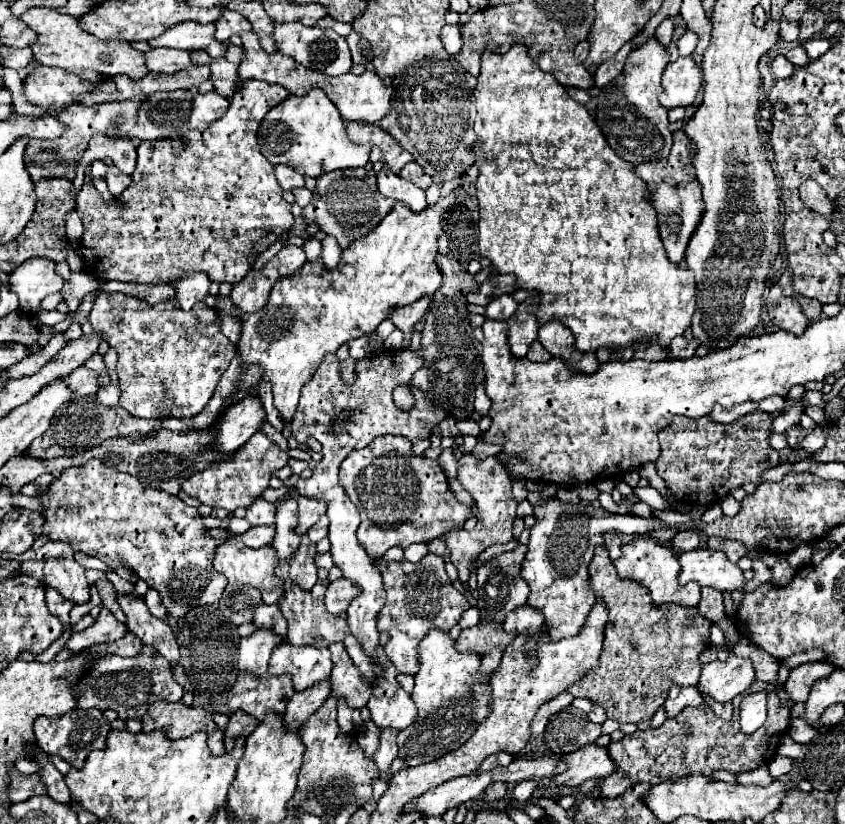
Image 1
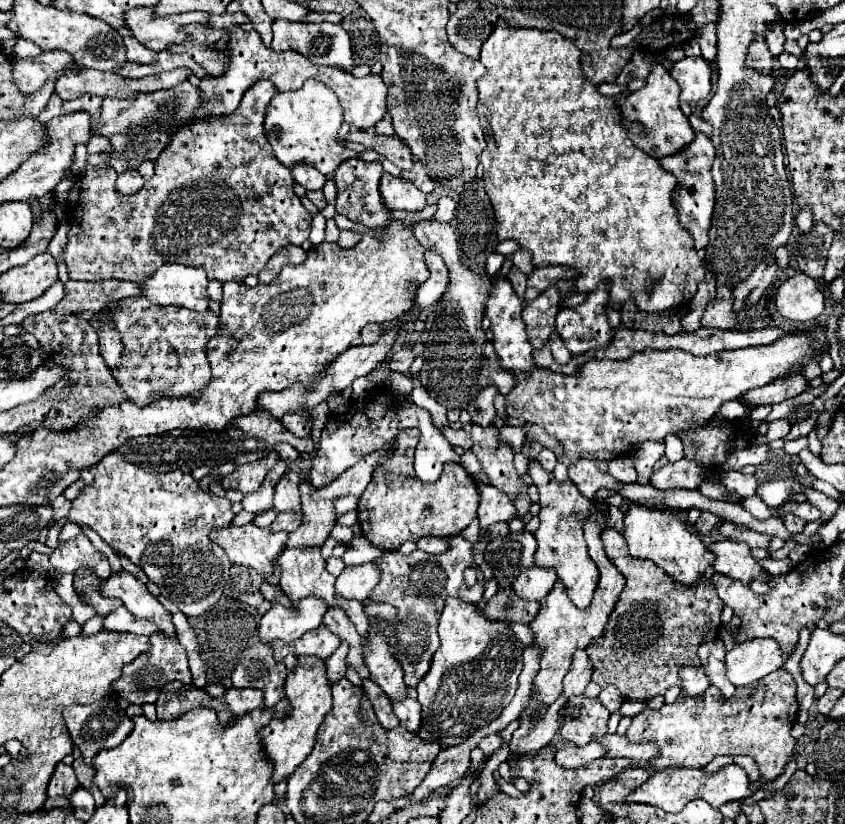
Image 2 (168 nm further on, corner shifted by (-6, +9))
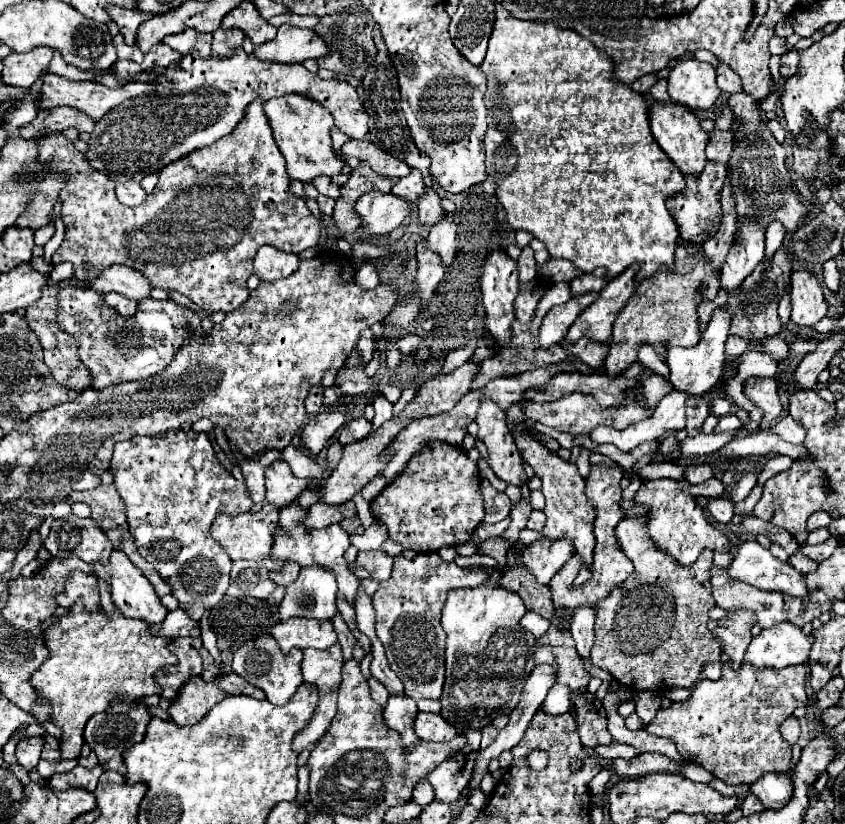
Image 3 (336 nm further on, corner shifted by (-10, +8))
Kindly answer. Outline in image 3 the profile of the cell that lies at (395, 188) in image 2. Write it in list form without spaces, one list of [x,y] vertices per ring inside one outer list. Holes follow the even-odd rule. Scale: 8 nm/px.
[[[370,191],[356,201],[352,211],[362,219],[364,239],[370,239],[400,227],[410,215],[410,205],[392,193],[382,195],[380,191]]]

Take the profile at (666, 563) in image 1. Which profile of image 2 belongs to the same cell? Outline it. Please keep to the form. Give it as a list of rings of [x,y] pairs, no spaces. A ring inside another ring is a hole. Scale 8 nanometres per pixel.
[[[628,504],[624,518],[624,538],[628,544],[628,552],[632,552],[634,558],[652,560],[676,584],[686,588],[698,584],[704,576],[704,570],[714,562],[714,554],[706,548],[702,538],[696,532],[690,532],[688,524],[680,516],[672,514],[672,510],[668,508]]]

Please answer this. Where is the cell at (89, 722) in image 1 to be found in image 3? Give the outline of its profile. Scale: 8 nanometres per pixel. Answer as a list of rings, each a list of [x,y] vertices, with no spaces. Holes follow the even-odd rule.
[[[136,701],[132,705],[112,705],[104,713],[98,713],[88,721],[84,737],[90,747],[96,745],[96,755],[98,755],[98,761],[102,767],[114,769],[114,771],[126,775],[124,751],[126,751],[126,747],[132,747],[144,739],[148,723],[150,723],[150,713],[148,713],[144,701]]]

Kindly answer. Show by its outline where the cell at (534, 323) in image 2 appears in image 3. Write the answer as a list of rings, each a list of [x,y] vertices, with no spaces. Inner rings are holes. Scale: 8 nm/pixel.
[[[588,293],[588,295],[576,295],[572,297],[568,303],[564,305],[558,305],[558,307],[552,307],[548,311],[548,315],[544,317],[544,323],[540,327],[540,347],[548,349],[550,345],[554,343],[560,343],[570,325],[576,321],[576,317],[590,305],[594,303],[594,299],[598,299],[598,293]]]

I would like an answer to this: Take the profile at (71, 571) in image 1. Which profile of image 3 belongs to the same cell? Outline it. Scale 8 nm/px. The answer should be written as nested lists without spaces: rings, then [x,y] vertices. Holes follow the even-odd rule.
[[[68,515],[66,519],[54,519],[44,547],[52,557],[78,557],[88,563],[106,565],[112,553],[112,543],[106,533],[94,523],[94,519],[80,519]]]

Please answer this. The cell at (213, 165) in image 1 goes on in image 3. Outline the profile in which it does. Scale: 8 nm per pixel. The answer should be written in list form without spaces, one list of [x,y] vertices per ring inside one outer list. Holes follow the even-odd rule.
[[[256,99],[246,109],[244,119],[232,133],[224,135],[204,149],[196,149],[190,155],[166,165],[160,171],[156,189],[138,207],[122,205],[114,195],[114,181],[104,173],[94,171],[84,153],[80,153],[74,143],[68,141],[62,133],[52,133],[40,139],[36,159],[46,165],[56,165],[56,171],[64,171],[70,175],[66,187],[60,193],[60,217],[66,225],[66,235],[58,251],[52,255],[52,263],[58,265],[62,261],[70,261],[74,265],[76,279],[94,279],[100,269],[110,265],[136,267],[136,271],[150,279],[152,287],[184,293],[200,309],[206,309],[210,313],[230,313],[246,303],[250,295],[246,279],[252,275],[252,259],[262,245],[280,247],[280,251],[298,255],[304,249],[316,247],[320,239],[318,219],[310,213],[304,199],[296,199],[290,193],[286,163],[274,143],[272,129],[268,125],[262,105],[264,103]]]

